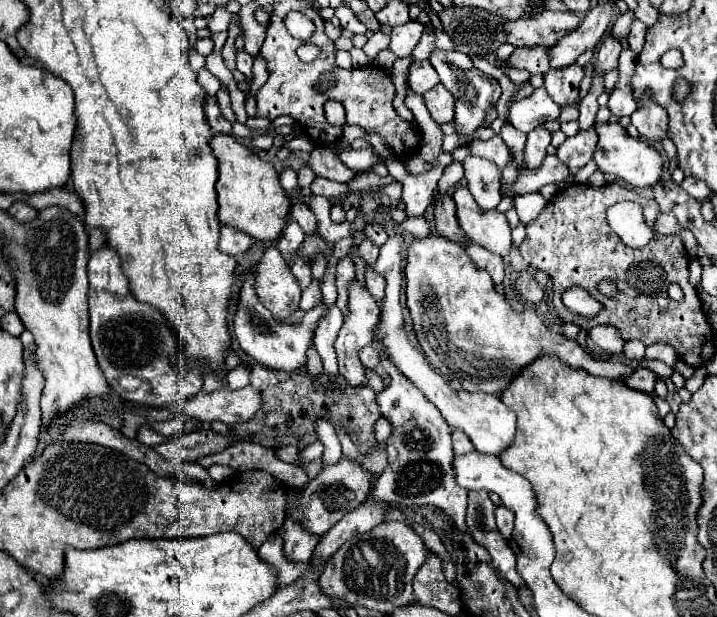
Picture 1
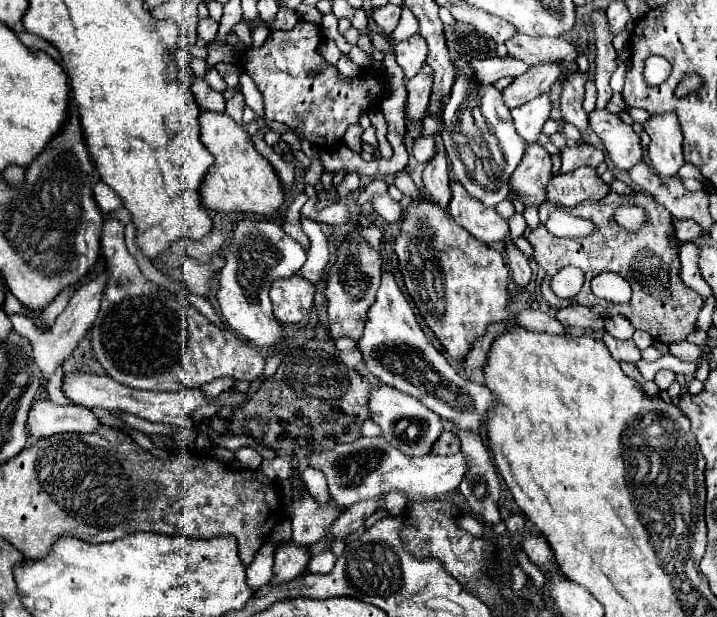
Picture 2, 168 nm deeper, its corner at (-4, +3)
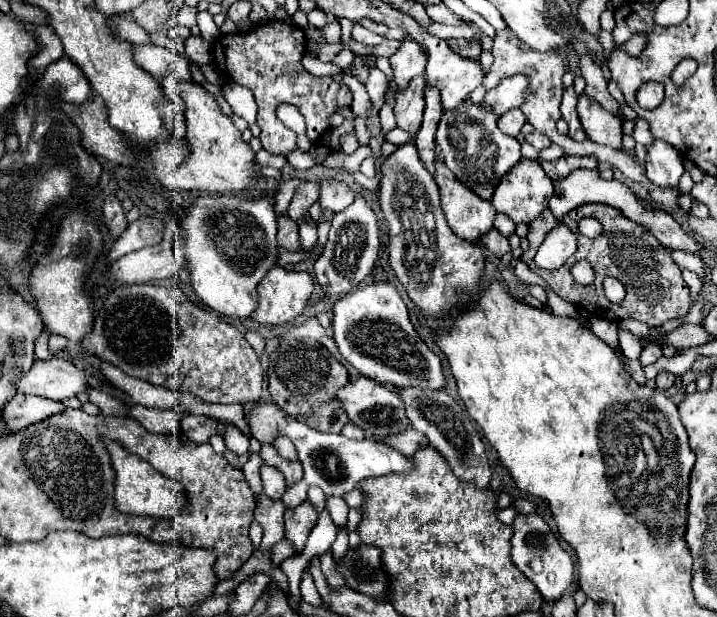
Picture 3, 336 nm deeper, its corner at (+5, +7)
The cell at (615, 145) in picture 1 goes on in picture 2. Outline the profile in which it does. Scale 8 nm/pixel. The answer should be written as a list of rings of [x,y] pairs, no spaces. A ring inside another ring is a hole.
[[[593,109],[589,113],[589,123],[595,135],[605,145],[615,167],[627,171],[635,163],[641,161],[641,143],[639,135],[631,129],[631,125],[623,123],[619,115],[609,113],[607,109]]]

